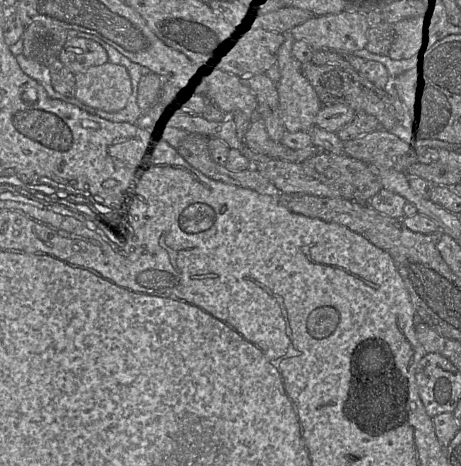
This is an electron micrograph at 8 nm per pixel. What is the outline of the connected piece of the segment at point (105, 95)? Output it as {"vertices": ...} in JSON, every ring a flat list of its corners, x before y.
{"vertices":[[107,62,75,75,75,98,83,104,106,112,122,110,132,94,127,69]]}

